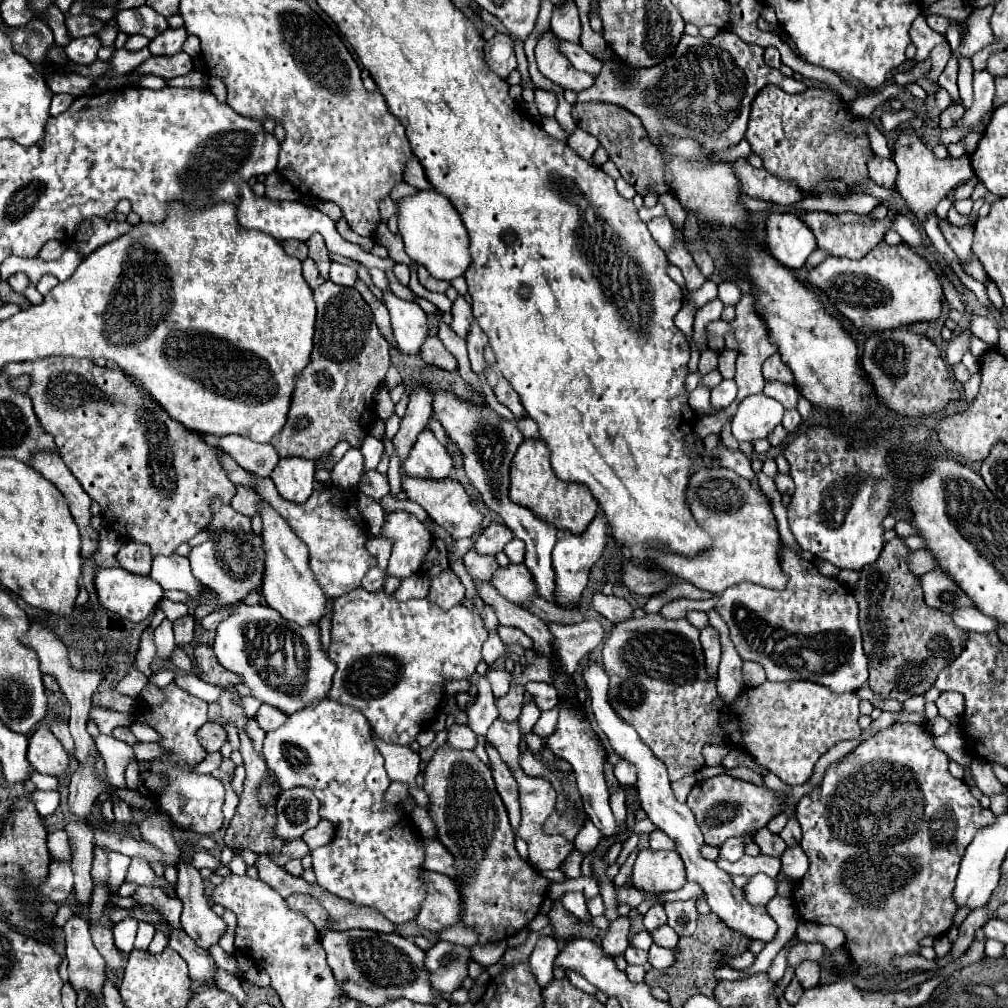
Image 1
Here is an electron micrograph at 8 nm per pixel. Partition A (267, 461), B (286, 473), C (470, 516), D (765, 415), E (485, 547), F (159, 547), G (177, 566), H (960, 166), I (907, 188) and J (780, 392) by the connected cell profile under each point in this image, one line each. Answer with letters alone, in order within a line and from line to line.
A
B
C
D
E
F
G
H I
J

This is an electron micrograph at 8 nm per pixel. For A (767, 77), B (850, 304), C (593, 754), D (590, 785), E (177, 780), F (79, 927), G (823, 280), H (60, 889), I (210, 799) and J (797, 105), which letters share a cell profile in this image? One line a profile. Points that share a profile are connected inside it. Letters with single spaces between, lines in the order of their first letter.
A
B G
C D
E I
F
H
J

